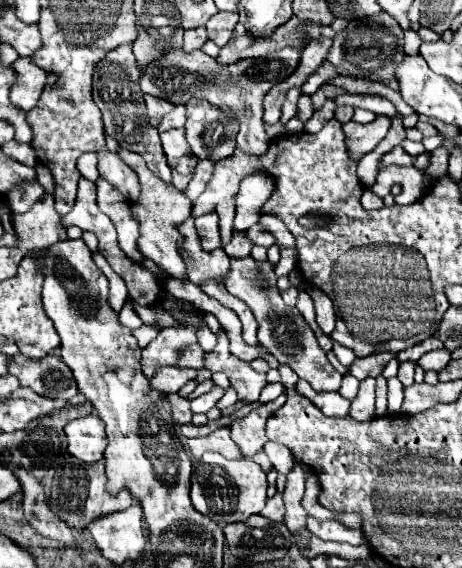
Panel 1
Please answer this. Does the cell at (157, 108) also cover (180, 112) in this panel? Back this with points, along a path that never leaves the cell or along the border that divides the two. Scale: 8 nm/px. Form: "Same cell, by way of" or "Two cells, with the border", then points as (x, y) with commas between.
Two cells, with the border (157, 128), (160, 124), (160, 121), (170, 111), (172, 111), (172, 109), (174, 109), (175, 105)

